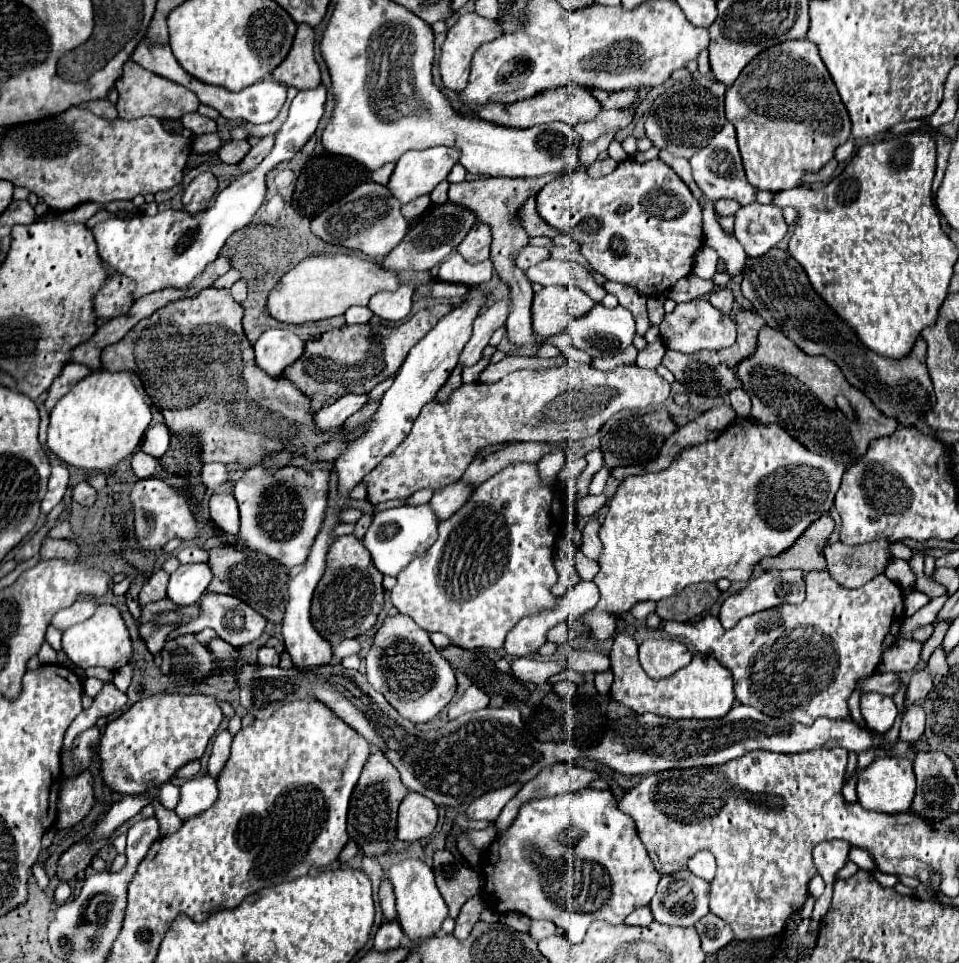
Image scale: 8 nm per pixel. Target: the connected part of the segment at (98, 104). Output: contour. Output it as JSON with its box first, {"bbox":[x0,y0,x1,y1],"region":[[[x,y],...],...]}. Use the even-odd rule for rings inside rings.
{"bbox":[84,98,118,118],"region":[[[106,98],[90,100],[90,102],[84,104],[84,108],[88,108],[90,112],[94,112],[94,114],[98,114],[98,116],[102,116],[102,118],[116,118],[116,116],[118,116],[118,114],[116,114],[116,106],[114,106],[110,100],[106,100]]]}

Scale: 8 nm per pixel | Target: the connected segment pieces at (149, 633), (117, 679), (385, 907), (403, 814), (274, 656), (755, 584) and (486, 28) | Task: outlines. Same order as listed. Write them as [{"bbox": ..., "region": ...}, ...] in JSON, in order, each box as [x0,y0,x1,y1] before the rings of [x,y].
[{"bbox":[138,598,198,654],"region":[[[168,598],[146,604],[140,608],[138,618],[140,638],[152,654],[158,654],[166,642],[166,636],[178,626],[182,626],[182,622],[188,622],[194,614],[198,614],[198,604],[182,608]]]},{"bbox":[114,664,132,692],"region":[[[126,664],[126,666],[122,666],[120,670],[114,672],[114,684],[116,684],[122,692],[126,692],[126,688],[128,688],[128,684],[130,684],[130,678],[132,678],[132,664]]]},{"bbox":[380,880,398,922],"region":[[[382,880],[382,886],[380,886],[380,908],[384,912],[386,922],[398,918],[396,906],[394,906],[394,892],[392,892],[392,886],[386,880]]]},{"bbox":[398,792,438,842],"region":[[[408,792],[406,798],[400,802],[398,810],[398,840],[404,842],[420,840],[432,834],[436,822],[438,806],[418,792]]]},{"bbox":[258,646,278,664],"region":[[[262,646],[258,652],[258,664],[278,664],[278,652],[270,646]]]},{"bbox":[720,570,806,628],"region":[[[784,570],[784,572],[764,572],[762,576],[750,580],[742,590],[730,594],[720,608],[720,622],[724,628],[732,628],[740,618],[780,606],[780,604],[802,604],[806,598],[806,584],[802,570]]]},{"bbox":[440,12,502,92],"region":[[[468,12],[468,14],[458,18],[458,22],[448,30],[446,40],[442,44],[442,54],[440,54],[440,76],[442,76],[442,82],[446,88],[458,92],[458,90],[462,90],[462,86],[466,86],[468,74],[470,74],[470,60],[472,60],[474,50],[482,42],[494,40],[496,34],[502,34],[500,26],[494,20],[478,16],[476,12]]]}]

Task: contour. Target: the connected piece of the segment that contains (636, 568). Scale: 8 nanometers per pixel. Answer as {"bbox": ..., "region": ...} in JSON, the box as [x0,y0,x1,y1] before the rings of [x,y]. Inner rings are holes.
{"bbox":[582,418,844,640],"region":[[[736,418],[730,426],[726,426],[722,430],[722,434],[714,440],[708,440],[704,444],[696,444],[690,448],[682,448],[682,452],[672,460],[672,464],[662,470],[662,472],[650,472],[650,474],[640,474],[640,476],[628,476],[616,490],[614,498],[608,504],[608,514],[602,522],[600,528],[600,540],[604,544],[604,554],[600,556],[600,572],[594,576],[596,586],[600,588],[600,602],[596,604],[594,610],[586,612],[582,616],[582,620],[592,628],[594,638],[604,640],[608,636],[612,636],[614,628],[616,628],[616,616],[620,612],[628,612],[632,608],[632,604],[640,602],[640,600],[654,600],[658,602],[660,598],[668,598],[668,596],[676,596],[678,592],[682,592],[686,586],[696,584],[696,582],[716,582],[720,578],[728,578],[730,582],[738,582],[738,580],[748,580],[754,566],[764,558],[764,556],[778,556],[784,550],[788,550],[800,536],[802,532],[816,522],[822,514],[826,514],[832,504],[834,504],[834,496],[836,490],[840,486],[840,478],[844,474],[844,464],[834,460],[832,456],[822,456],[816,452],[810,452],[806,446],[802,446],[796,438],[792,438],[784,428],[776,426],[776,424],[760,424],[754,418]]]}

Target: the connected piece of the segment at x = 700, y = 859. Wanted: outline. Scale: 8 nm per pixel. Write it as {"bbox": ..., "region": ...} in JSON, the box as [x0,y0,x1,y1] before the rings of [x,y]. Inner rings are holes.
{"bbox":[688,850,716,882],"region":[[[702,850],[702,852],[696,852],[690,862],[688,862],[688,870],[696,876],[700,876],[702,880],[710,882],[716,874],[716,860],[714,856],[708,852],[708,850]]]}

